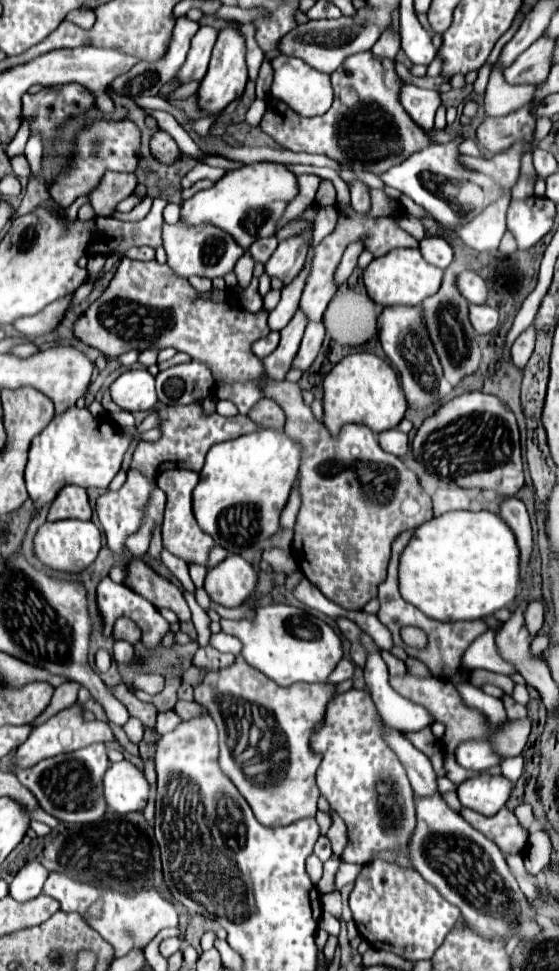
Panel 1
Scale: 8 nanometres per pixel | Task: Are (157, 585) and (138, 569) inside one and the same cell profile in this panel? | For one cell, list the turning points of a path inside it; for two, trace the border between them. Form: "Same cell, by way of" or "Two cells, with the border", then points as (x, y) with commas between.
Same cell, by way of (157, 582)

